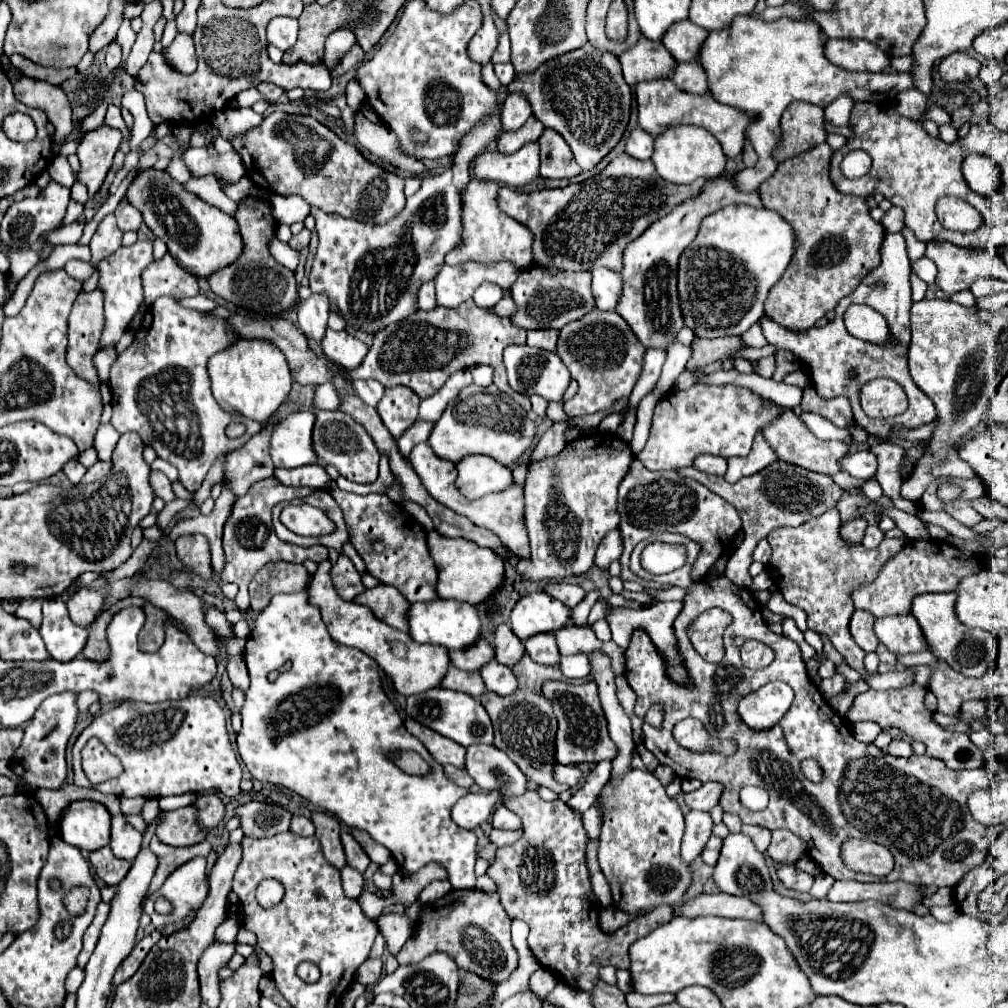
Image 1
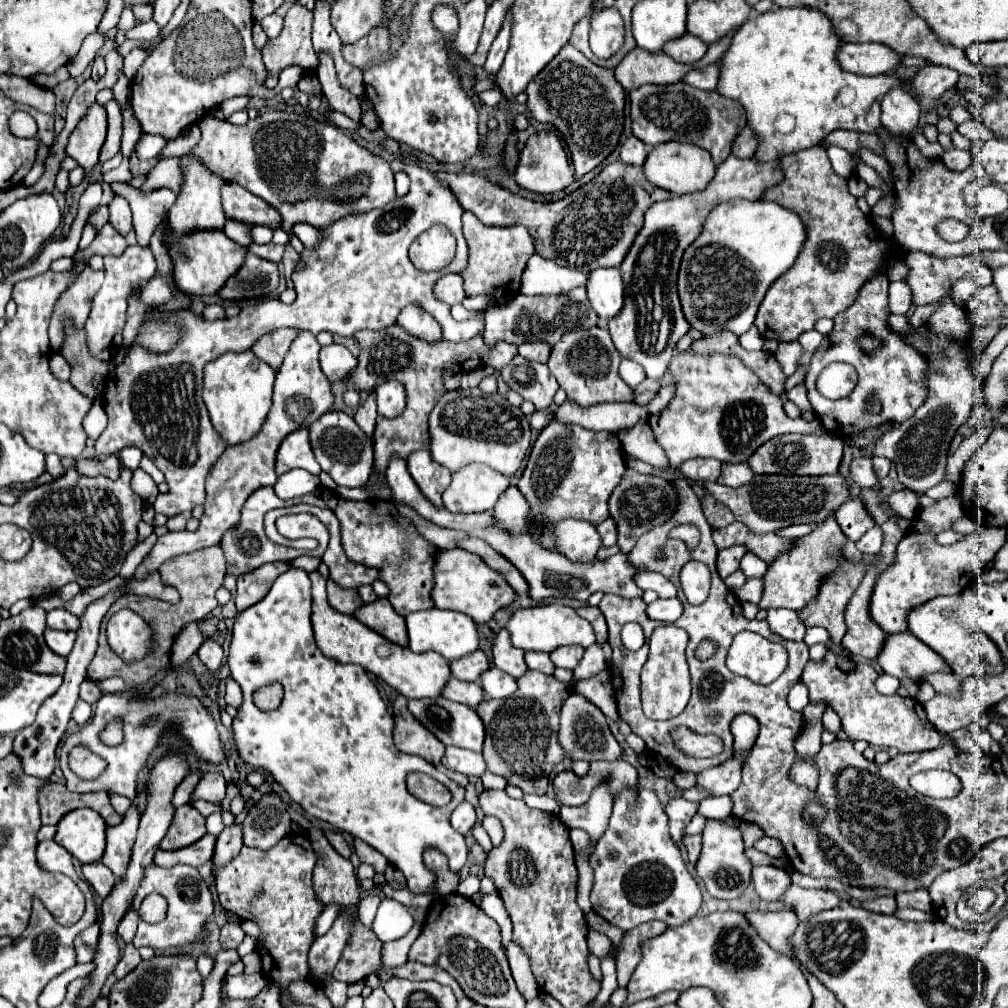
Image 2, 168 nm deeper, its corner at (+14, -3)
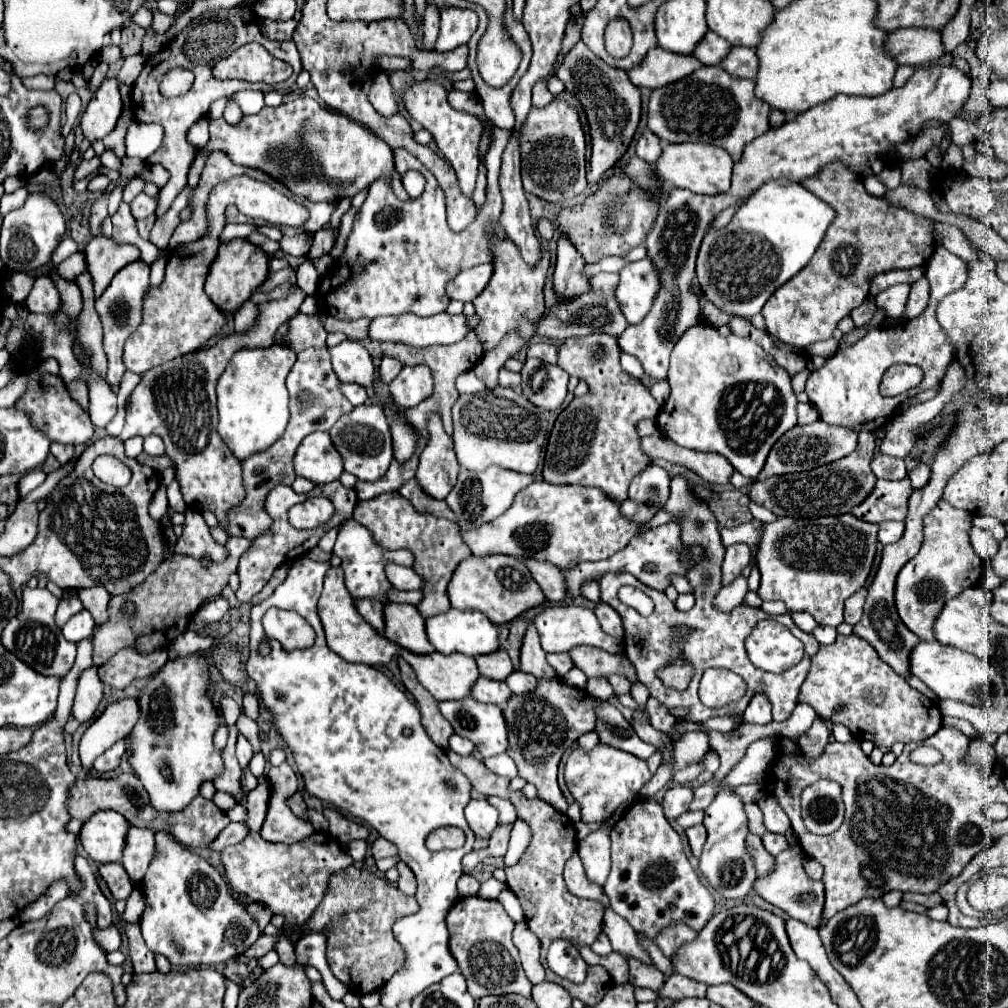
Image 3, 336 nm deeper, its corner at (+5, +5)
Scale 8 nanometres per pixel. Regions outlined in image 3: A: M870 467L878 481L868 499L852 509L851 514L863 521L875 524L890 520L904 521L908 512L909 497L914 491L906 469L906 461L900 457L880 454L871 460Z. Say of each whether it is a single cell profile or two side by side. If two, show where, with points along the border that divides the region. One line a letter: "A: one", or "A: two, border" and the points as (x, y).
A: two, border (907, 476), (899, 479), (880, 478), (878, 480)

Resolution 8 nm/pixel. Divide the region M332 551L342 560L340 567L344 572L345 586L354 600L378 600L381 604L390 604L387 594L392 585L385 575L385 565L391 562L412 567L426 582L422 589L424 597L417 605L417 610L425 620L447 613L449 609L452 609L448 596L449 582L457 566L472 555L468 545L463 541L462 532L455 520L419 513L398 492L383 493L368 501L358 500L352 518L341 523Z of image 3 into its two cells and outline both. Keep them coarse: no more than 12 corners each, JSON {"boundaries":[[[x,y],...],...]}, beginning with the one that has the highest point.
{"boundaries":[[[398,492],[358,500],[352,519],[381,547],[409,549],[425,620],[452,609],[449,582],[472,555],[455,520]],[[352,518],[332,551],[354,600],[390,604],[391,562],[412,567],[409,549],[381,547]]]}

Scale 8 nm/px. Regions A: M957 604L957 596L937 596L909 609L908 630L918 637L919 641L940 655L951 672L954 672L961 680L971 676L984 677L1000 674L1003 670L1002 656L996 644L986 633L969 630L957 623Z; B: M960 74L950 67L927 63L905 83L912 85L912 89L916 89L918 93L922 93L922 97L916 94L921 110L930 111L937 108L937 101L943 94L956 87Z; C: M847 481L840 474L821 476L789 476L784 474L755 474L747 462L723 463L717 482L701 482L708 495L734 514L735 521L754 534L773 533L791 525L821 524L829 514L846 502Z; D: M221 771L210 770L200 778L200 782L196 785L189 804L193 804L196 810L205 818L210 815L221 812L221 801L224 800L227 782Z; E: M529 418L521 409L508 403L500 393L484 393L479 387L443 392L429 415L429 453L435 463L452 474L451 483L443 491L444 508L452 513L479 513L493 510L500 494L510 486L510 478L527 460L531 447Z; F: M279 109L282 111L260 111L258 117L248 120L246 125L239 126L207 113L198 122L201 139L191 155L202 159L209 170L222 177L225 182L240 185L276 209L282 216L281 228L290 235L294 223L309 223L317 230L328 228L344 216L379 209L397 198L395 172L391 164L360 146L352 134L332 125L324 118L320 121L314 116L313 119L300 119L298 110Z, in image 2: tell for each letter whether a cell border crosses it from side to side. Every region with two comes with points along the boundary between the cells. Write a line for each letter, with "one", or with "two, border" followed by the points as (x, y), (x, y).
A: one
B: one
C: two, border (754, 473), (747, 482), (740, 486), (727, 486), (716, 482)
D: two, border (193, 804), (199, 798), (219, 804)
E: two, border (451, 472), (470, 462), (483, 462), (496, 471), (510, 477)
F: one

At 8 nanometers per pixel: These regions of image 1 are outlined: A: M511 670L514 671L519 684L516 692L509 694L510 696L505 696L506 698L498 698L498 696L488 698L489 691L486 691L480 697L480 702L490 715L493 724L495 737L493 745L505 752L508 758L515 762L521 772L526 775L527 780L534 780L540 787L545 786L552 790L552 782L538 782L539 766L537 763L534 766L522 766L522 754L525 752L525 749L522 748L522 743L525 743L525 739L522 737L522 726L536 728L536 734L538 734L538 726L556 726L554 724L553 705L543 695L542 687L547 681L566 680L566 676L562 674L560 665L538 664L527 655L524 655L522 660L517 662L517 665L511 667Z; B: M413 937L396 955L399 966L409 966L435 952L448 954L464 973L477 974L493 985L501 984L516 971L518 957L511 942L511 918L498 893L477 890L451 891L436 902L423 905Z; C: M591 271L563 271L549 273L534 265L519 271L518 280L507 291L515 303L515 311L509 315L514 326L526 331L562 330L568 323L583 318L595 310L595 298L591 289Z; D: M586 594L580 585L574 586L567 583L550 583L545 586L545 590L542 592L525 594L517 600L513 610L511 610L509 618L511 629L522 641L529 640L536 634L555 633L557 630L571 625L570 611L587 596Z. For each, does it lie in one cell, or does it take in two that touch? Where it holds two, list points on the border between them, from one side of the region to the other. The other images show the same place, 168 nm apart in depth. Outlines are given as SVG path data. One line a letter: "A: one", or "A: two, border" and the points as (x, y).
A: one
B: one
C: one
D: two, border (544, 590), (561, 600), (570, 609)

